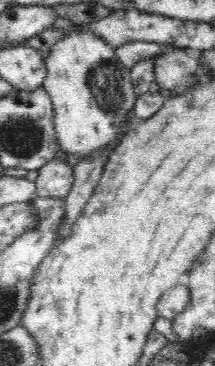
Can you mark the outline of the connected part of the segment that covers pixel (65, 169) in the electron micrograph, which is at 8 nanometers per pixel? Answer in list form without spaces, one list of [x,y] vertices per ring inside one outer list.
[[[53,158],[38,169],[36,197],[57,198],[63,201],[74,182],[74,167],[59,158]]]

